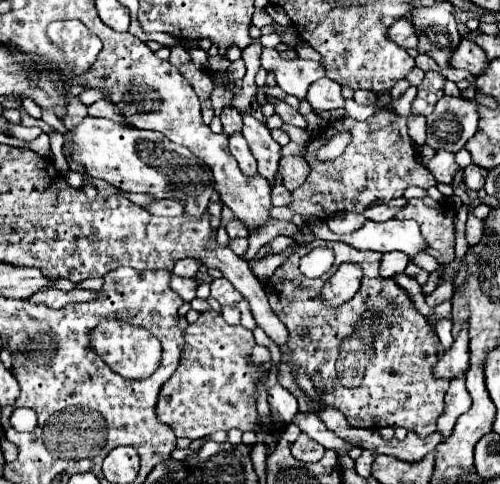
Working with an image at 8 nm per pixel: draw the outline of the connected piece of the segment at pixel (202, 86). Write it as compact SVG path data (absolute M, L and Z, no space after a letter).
M185 63L179 67L183 77L189 81L189 85L195 89L199 101L201 101L201 115L203 123L209 125L213 119L213 105L211 105L211 91L215 89L213 77L207 69L199 69L195 63Z

